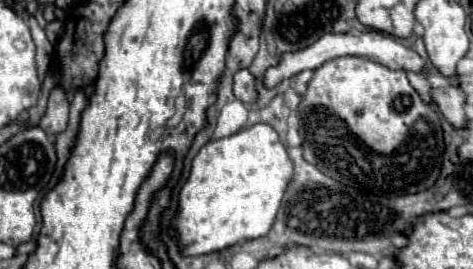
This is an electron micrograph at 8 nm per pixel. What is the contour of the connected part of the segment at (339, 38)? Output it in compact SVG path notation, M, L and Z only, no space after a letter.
M364 31L364 33L358 33L358 35L350 35L350 33L328 33L328 35L322 35L314 45L302 49L302 51L296 51L296 53L286 53L282 55L282 61L280 65L276 67L270 67L264 75L264 83L266 87L274 87L278 85L280 81L288 79L288 77L294 77L298 75L300 71L304 69L316 69L320 67L322 63L330 61L330 59L336 59L336 57L344 57L344 55L356 55L356 57L364 57L364 59L370 59L370 61L376 61L388 69L404 69L404 71L414 71L414 73L426 73L426 63L424 59L410 47L402 45L400 41L396 41L392 35L388 33L380 33L380 31Z

